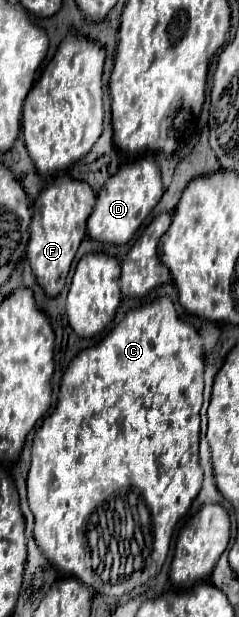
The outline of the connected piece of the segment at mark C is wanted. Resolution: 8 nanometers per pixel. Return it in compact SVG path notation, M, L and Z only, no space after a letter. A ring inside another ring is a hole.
M159 297L149 305L131 309L123 321L95 347L83 349L67 367L61 379L61 395L57 399L55 411L43 421L33 439L33 461L27 475L27 493L29 507L35 515L35 541L43 555L55 563L55 567L69 575L77 577L85 585L93 587L97 593L109 597L121 597L133 589L143 587L151 577L161 571L161 565L167 557L169 543L177 521L185 515L191 501L197 497L203 481L203 471L199 465L199 411L203 405L203 339L197 329L179 319L173 301L169 297Z

